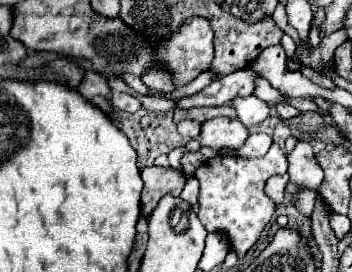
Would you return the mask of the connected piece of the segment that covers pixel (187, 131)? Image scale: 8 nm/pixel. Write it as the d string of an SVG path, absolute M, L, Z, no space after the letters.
M186 119L186 121L182 121L182 123L178 125L178 131L180 131L180 135L186 137L186 139L198 139L198 135L200 135L200 123Z

